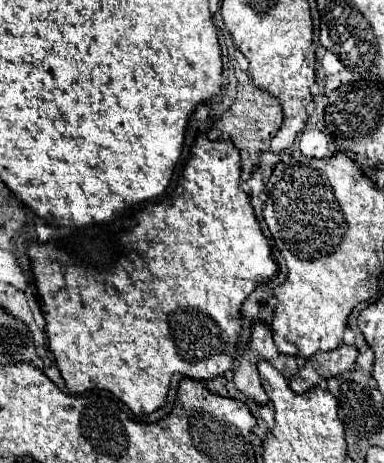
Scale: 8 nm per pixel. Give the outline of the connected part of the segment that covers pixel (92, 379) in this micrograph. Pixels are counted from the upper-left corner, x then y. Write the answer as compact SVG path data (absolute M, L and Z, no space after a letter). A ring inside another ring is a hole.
M200 135L192 147L190 161L182 173L182 181L176 187L176 191L170 197L164 197L158 203L150 203L144 209L140 209L134 217L132 226L126 226L127 229L120 234L123 254L110 266L110 271L103 271L103 267L96 268L84 264L73 253L67 253L62 247L58 248L55 242L48 245L40 243L30 243L28 255L34 263L34 279L36 279L36 289L38 295L44 301L44 319L46 319L46 335L50 341L50 351L54 355L56 367L62 373L62 379L66 381L68 391L72 393L84 393L88 389L104 389L116 395L122 403L130 407L130 411L138 417L150 415L168 401L168 391L170 391L170 379L174 373L182 373L184 377L190 377L194 381L208 381L214 379L234 365L238 341L242 335L242 313L240 307L246 301L246 297L264 281L270 281L278 273L278 265L272 259L272 249L266 239L266 235L260 229L258 219L254 217L250 197L244 193L240 187L240 155L234 143L230 141L210 141L204 135Z

